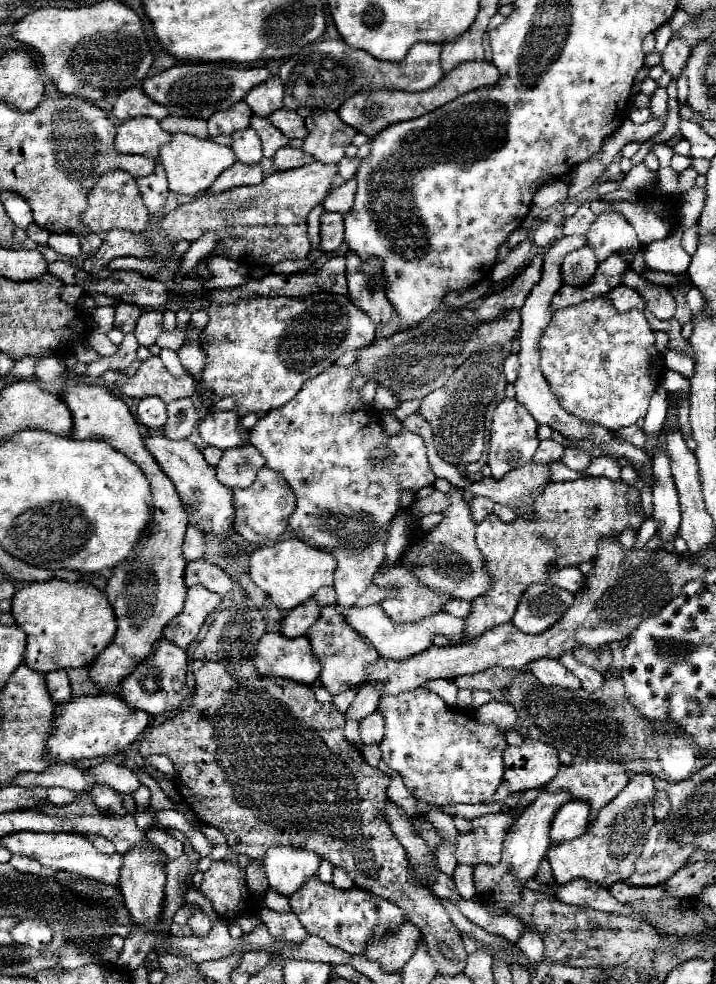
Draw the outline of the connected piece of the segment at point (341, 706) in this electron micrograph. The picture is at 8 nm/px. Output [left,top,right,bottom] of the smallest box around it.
[332,688,356,712]

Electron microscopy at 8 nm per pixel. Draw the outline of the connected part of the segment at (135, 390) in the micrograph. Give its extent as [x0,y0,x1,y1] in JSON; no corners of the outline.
[116,356,196,404]

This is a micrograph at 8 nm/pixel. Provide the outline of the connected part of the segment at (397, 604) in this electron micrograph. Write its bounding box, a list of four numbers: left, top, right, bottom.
[374,562,450,622]

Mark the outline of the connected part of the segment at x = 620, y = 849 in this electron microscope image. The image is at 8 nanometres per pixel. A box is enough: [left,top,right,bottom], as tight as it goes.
[546,772,654,886]

